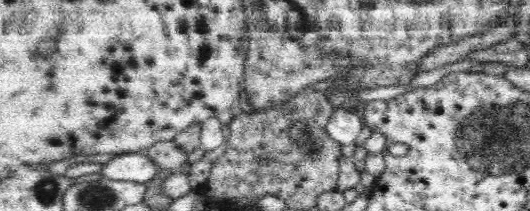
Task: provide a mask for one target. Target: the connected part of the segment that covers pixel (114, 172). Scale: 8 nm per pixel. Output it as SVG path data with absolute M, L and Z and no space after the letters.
M125 153L116 156L103 165L101 175L108 180L134 181L147 183L159 169L146 157L146 153Z

